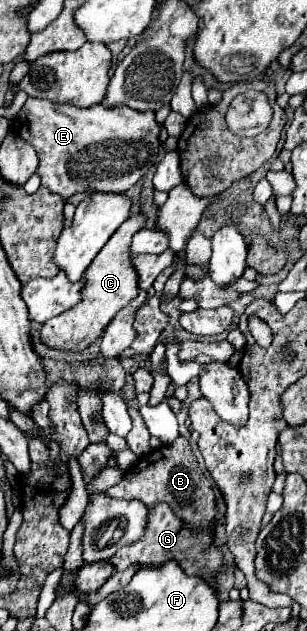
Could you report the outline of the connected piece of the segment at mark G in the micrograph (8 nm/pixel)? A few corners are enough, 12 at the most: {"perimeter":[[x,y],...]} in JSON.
{"perimeter":[[165,502],[143,536],[109,558],[115,572],[169,560],[209,580],[229,566],[211,528],[195,530]]}

